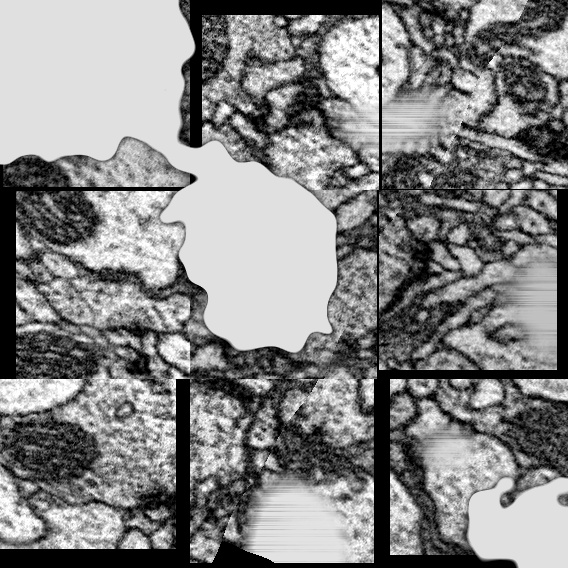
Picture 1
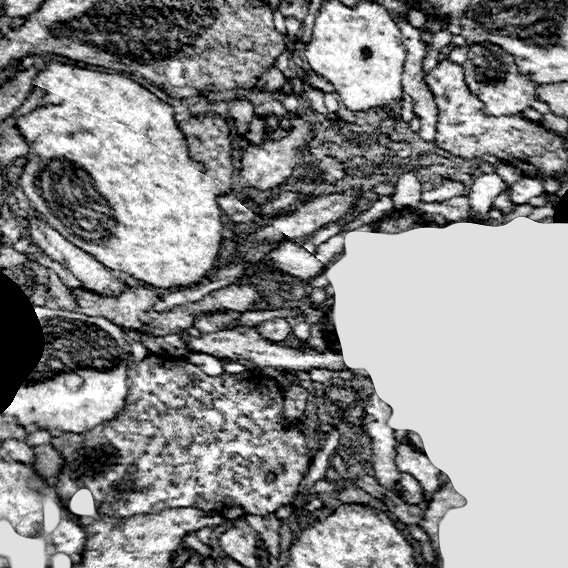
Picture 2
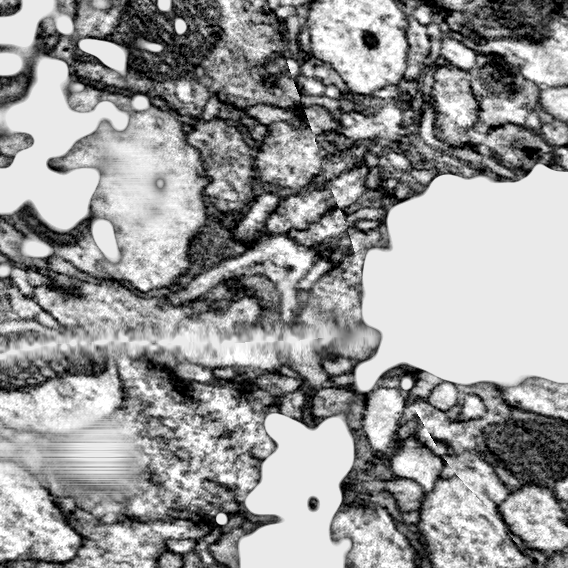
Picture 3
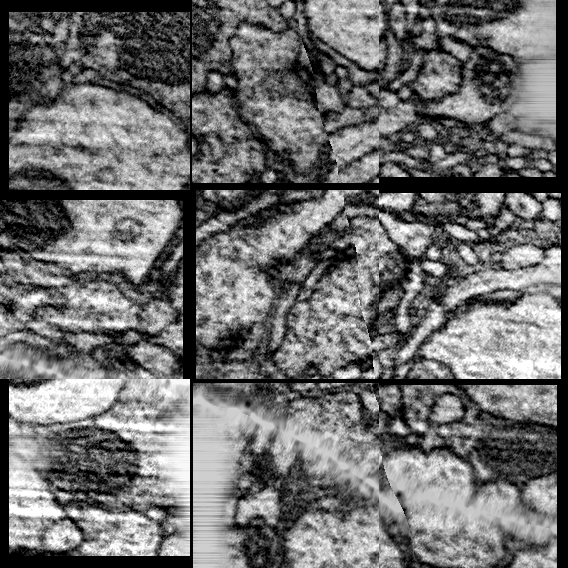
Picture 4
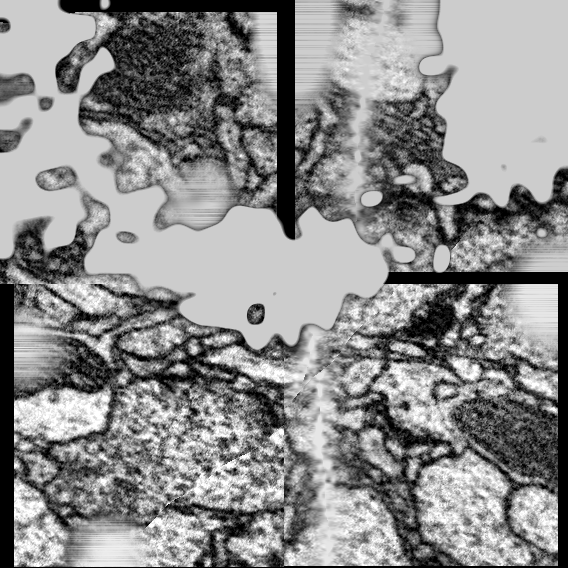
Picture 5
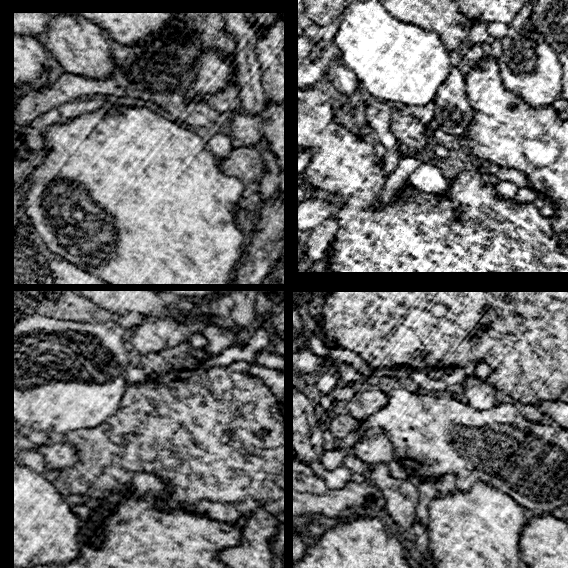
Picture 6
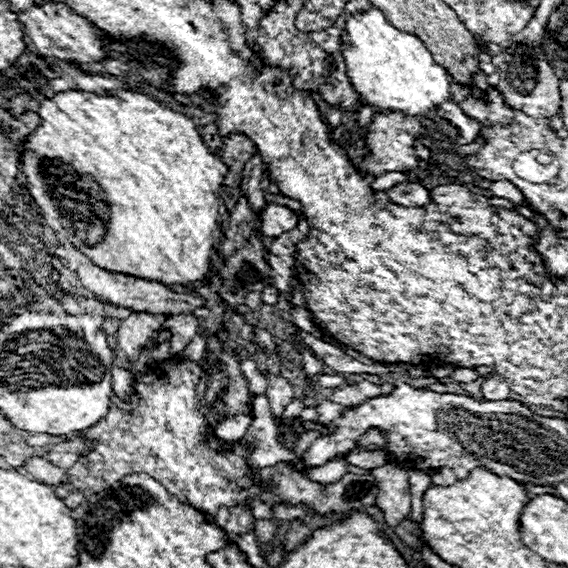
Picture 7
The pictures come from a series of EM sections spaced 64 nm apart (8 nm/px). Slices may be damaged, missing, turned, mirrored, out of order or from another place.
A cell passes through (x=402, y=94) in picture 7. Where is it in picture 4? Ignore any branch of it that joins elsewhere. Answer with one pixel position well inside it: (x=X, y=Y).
(x=353, y=5)

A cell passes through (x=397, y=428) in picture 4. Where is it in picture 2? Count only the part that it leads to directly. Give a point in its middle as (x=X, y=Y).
(x=408, y=461)

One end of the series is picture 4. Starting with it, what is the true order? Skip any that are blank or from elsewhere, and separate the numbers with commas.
4, 1, 3, 2, 5, 6, 7

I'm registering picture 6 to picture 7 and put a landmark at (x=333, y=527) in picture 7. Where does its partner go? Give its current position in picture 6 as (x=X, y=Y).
(x=348, y=534)

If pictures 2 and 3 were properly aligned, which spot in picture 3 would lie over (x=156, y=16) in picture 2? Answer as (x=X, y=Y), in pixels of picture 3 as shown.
(x=167, y=39)

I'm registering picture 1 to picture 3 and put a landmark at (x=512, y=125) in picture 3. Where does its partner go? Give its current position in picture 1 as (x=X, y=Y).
(x=535, y=121)

